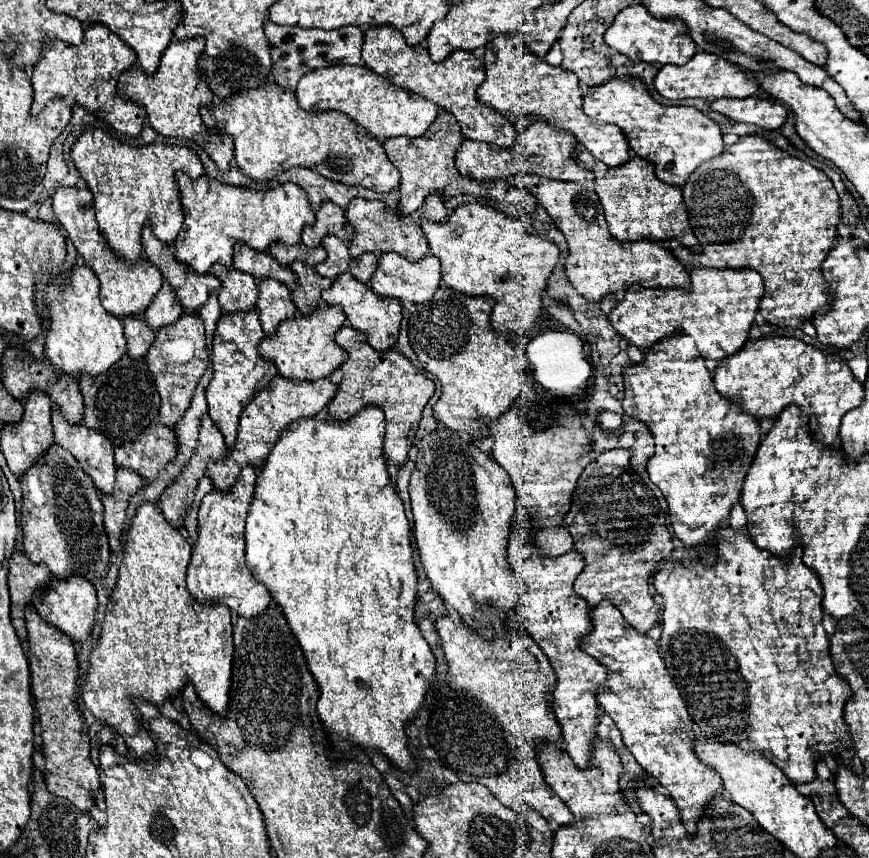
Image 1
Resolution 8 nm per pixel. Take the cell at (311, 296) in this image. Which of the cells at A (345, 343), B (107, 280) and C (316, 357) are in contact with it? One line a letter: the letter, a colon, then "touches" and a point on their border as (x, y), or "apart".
A: apart
B: apart
C: touches (310, 313)

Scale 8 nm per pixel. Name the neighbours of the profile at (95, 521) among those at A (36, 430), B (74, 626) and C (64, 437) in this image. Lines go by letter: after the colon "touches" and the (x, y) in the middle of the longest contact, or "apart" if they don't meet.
A: touches (36, 461)
B: touches (72, 577)
C: touches (79, 466)

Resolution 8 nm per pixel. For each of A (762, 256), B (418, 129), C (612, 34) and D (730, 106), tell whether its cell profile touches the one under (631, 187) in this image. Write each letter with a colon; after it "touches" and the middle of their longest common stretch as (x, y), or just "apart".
A: touches (689, 222)
B: apart
C: apart
D: apart

